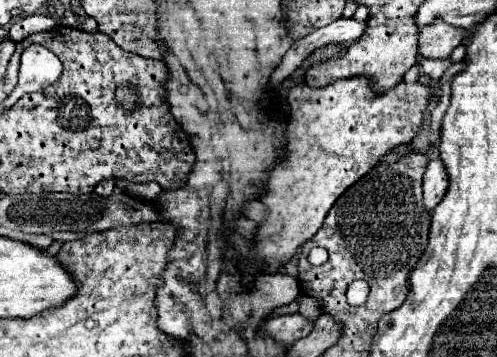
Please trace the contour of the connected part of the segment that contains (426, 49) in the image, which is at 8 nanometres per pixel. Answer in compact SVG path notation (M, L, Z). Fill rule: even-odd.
M434 22L420 30L418 40L418 54L422 58L448 58L452 50L464 40L466 30L448 26L444 22Z

